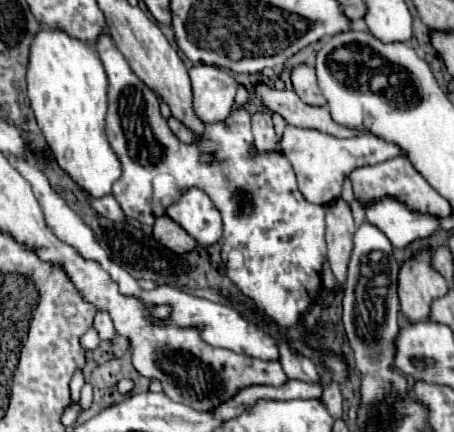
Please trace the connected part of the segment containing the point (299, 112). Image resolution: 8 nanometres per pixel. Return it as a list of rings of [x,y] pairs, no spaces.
[[[257,81],[251,85],[255,97],[271,111],[271,113],[279,113],[289,125],[295,127],[309,127],[309,129],[317,129],[321,133],[329,133],[333,137],[355,137],[357,131],[347,129],[337,125],[331,119],[329,107],[309,107],[307,103],[303,103],[299,99],[299,95],[295,91],[279,91],[263,81]]]

